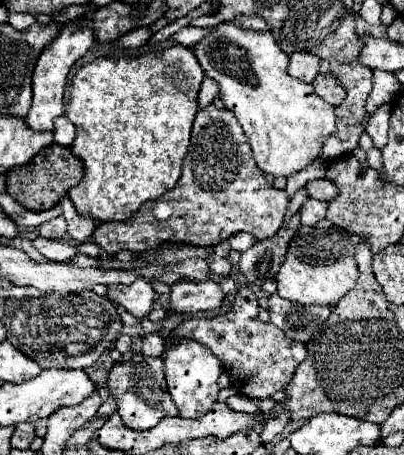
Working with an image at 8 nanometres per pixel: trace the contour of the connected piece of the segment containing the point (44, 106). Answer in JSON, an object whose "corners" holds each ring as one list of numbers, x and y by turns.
{"corners":[[79,19,79,21,69,21,61,27,61,33,57,39,41,53,35,71,33,71,33,103,31,109,25,117,25,123,33,131,53,131,53,119,63,115,63,91,67,85,67,75,73,63,83,57,89,47,95,43,95,33,91,31,91,21]]}

